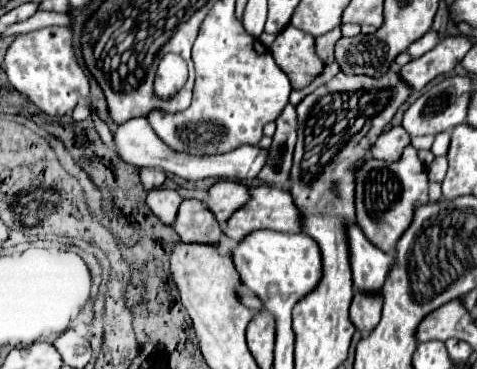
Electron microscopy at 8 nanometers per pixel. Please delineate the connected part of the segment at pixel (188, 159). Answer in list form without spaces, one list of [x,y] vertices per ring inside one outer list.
[[[133,118],[125,124],[115,124],[113,144],[121,160],[133,166],[149,166],[161,168],[167,174],[181,176],[185,180],[203,180],[203,178],[227,178],[227,180],[253,180],[265,166],[265,156],[269,156],[269,148],[261,146],[241,146],[233,152],[221,156],[191,156],[185,152],[175,152],[165,146],[149,126],[147,118]]]

